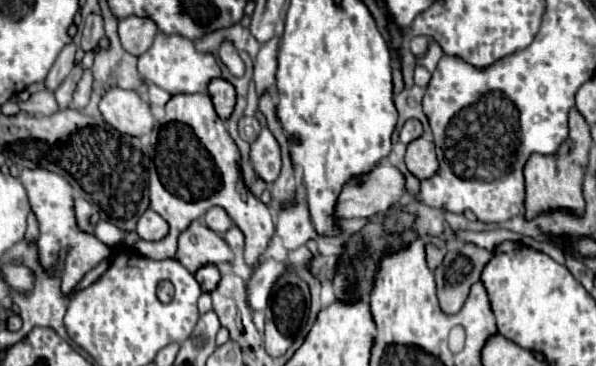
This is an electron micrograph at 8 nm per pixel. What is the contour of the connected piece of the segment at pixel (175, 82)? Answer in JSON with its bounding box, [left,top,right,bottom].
[139,33,221,95]

